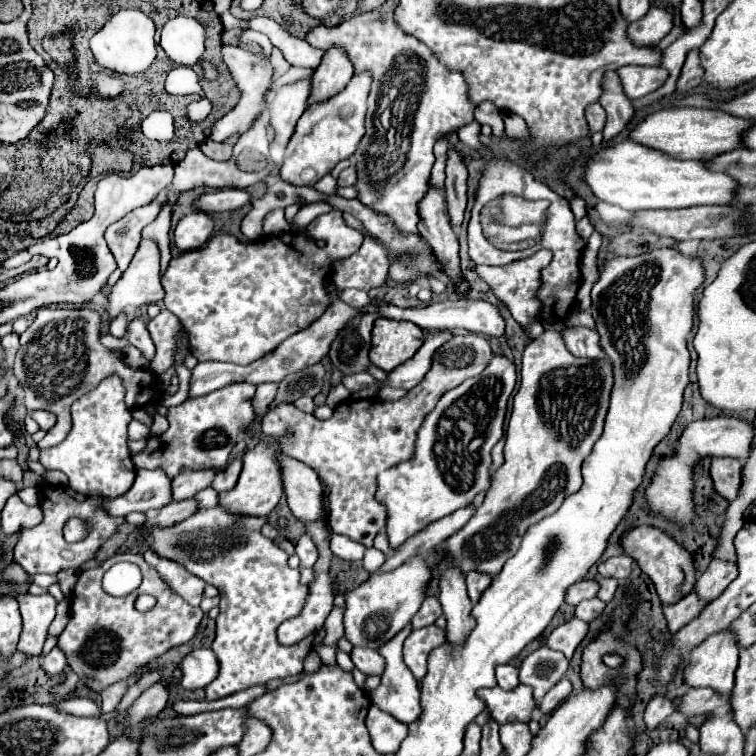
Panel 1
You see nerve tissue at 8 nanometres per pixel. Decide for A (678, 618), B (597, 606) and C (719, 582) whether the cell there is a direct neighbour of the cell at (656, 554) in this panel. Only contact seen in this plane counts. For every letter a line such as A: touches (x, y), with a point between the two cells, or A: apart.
A: touches (679, 600)
B: apart
C: touches (696, 581)

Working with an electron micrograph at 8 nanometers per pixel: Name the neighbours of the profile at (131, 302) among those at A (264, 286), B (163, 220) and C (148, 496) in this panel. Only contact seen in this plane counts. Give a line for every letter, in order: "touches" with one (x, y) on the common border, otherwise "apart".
A: touches (162, 288)
B: touches (158, 252)
C: apart

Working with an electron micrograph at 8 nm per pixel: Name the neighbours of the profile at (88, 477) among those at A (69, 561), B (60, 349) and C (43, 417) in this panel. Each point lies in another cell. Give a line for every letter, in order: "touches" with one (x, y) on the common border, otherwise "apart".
A: touches (82, 493)
B: touches (84, 394)
C: apart

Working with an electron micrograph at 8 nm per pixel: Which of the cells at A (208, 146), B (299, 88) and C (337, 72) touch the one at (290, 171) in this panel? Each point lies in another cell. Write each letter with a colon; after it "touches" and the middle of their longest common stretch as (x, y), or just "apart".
A: apart
B: touches (296, 124)
C: touches (331, 96)

